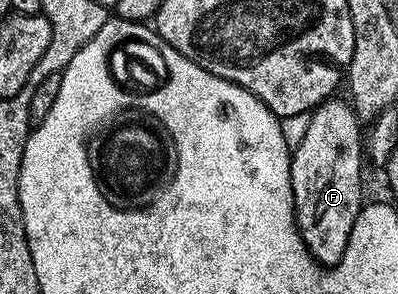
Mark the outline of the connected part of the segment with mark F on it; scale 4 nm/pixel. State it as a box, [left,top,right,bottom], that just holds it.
[291,99,362,265]

